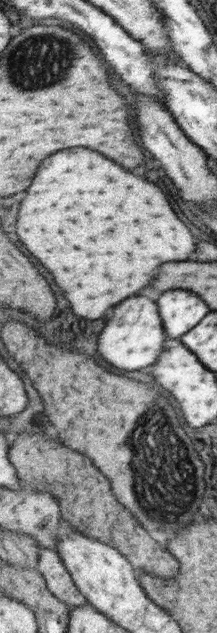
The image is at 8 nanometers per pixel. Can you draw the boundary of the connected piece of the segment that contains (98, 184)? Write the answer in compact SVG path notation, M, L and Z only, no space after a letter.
M78 147L56 153L42 165L42 173L38 173L28 193L22 205L18 233L30 253L52 271L76 313L86 319L106 317L118 303L152 285L164 263L186 261L198 251L196 235L178 217L160 185L130 173L94 149Z

